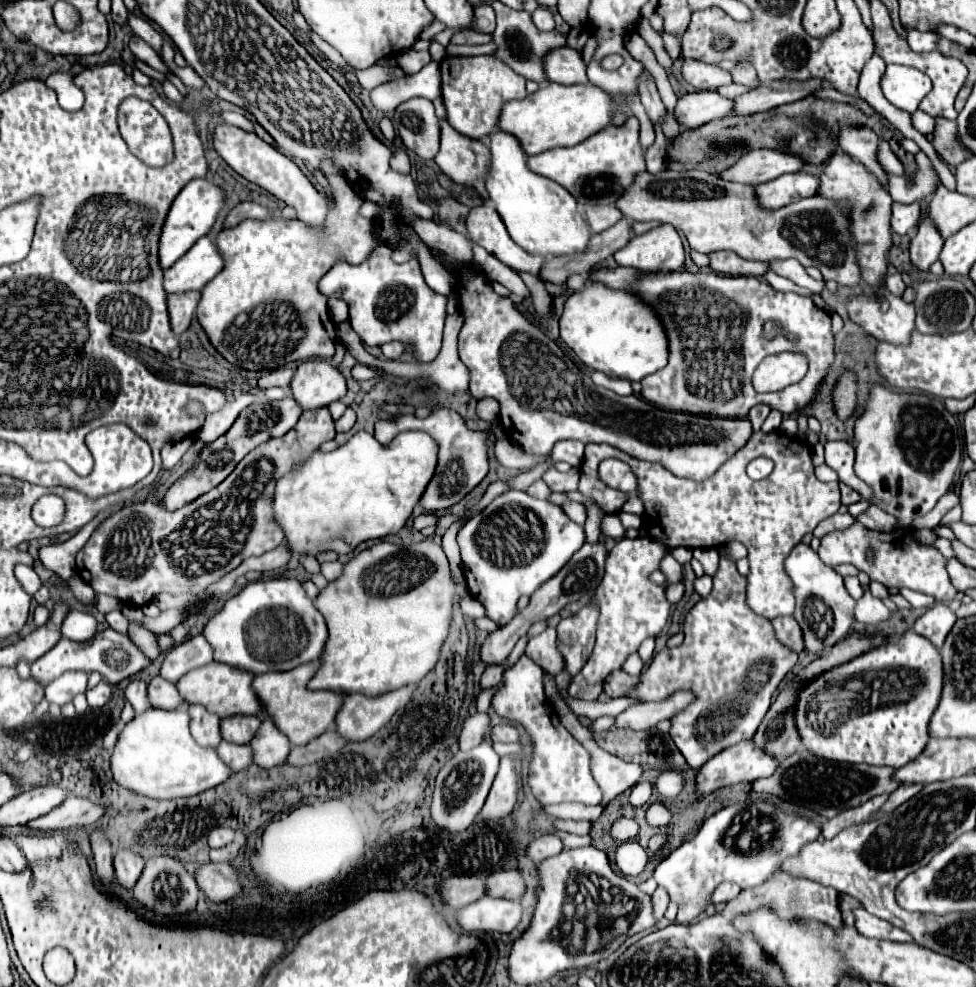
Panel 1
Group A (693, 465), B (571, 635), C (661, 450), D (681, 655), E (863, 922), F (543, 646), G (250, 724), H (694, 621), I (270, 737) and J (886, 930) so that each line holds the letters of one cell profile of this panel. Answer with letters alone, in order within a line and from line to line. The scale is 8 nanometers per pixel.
A C
B
D H
E J
F
G
I

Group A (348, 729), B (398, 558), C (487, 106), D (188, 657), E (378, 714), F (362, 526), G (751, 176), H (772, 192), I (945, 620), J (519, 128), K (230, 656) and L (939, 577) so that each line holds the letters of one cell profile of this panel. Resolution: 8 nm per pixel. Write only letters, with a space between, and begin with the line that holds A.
A E
B
C
D
F
G
H
I
J
K
L

